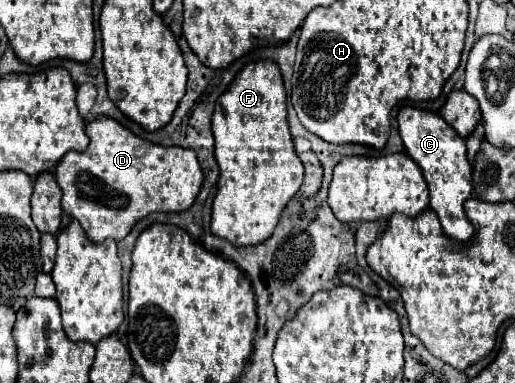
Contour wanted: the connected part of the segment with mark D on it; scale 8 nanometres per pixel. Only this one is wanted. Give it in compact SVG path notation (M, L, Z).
M98 117L90 123L86 123L86 135L90 139L88 149L78 153L70 151L66 153L58 167L56 167L56 179L58 185L64 193L62 197L62 209L80 221L82 229L94 243L102 243L104 239L114 239L120 241L124 239L132 225L138 219L144 219L148 213L154 211L186 211L204 181L202 169L198 165L196 153L192 149L182 149L182 147L162 147L156 143L148 143L142 137L134 135L132 131L126 131L120 123L114 123L114 119Z

